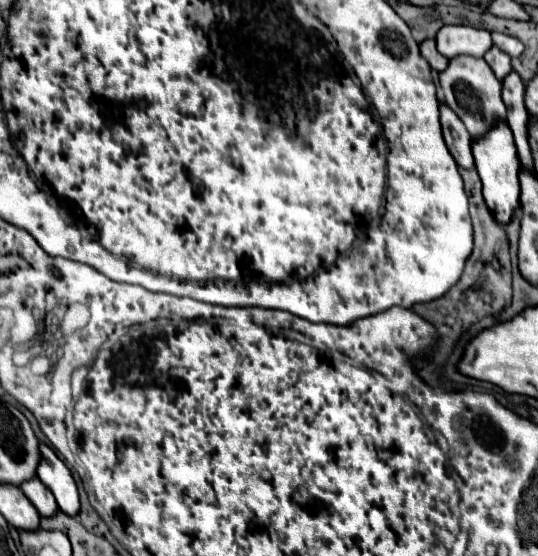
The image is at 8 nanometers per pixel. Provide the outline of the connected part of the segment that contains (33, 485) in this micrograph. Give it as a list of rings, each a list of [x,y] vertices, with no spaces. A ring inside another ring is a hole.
[[[32,478],[32,480],[24,482],[22,492],[28,496],[28,500],[34,504],[34,508],[38,510],[38,514],[42,518],[50,518],[58,512],[58,504],[56,504],[54,494],[38,478]]]

